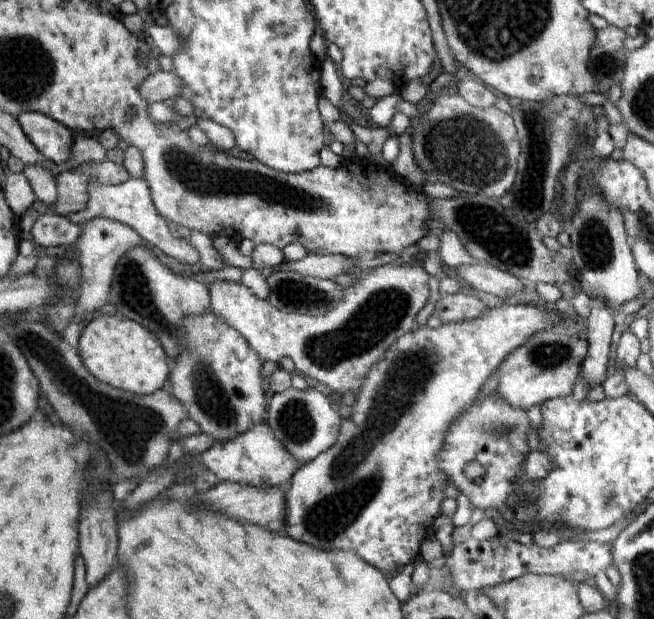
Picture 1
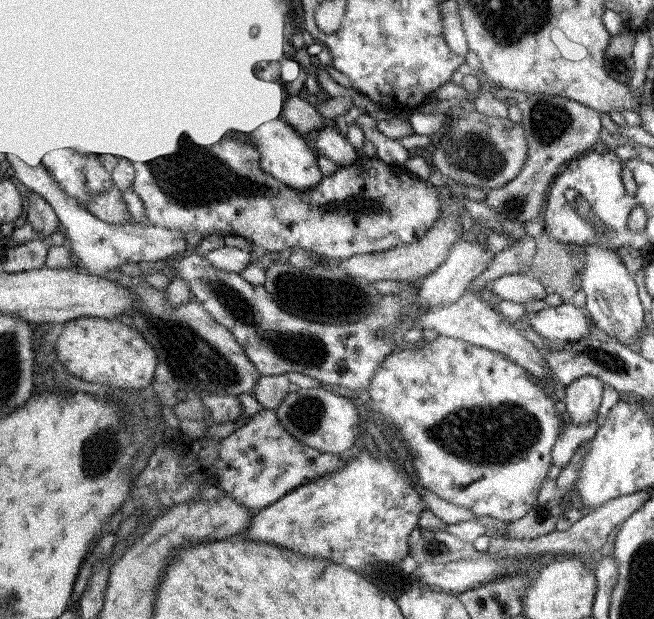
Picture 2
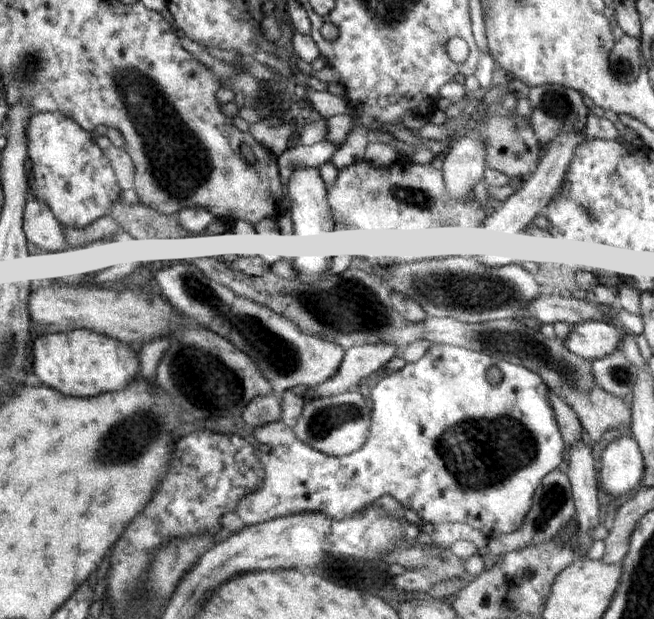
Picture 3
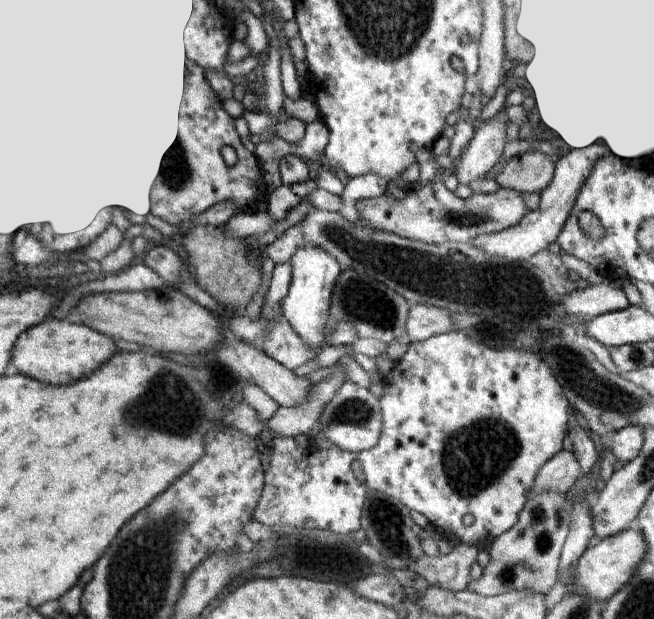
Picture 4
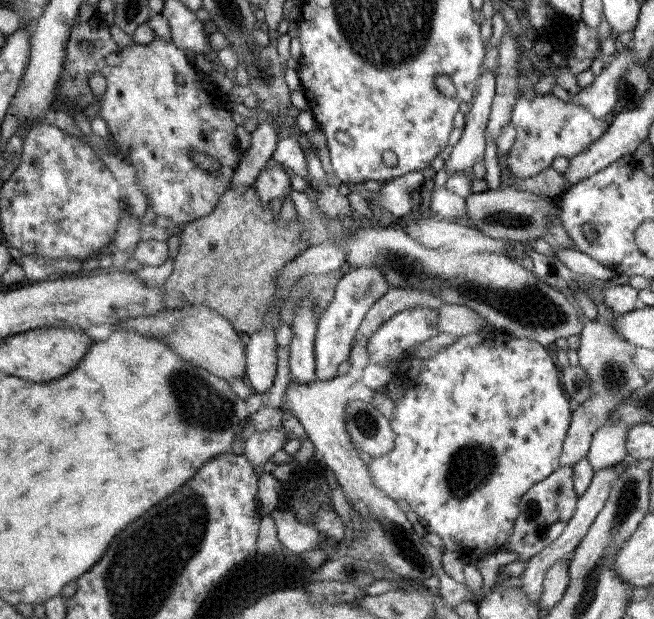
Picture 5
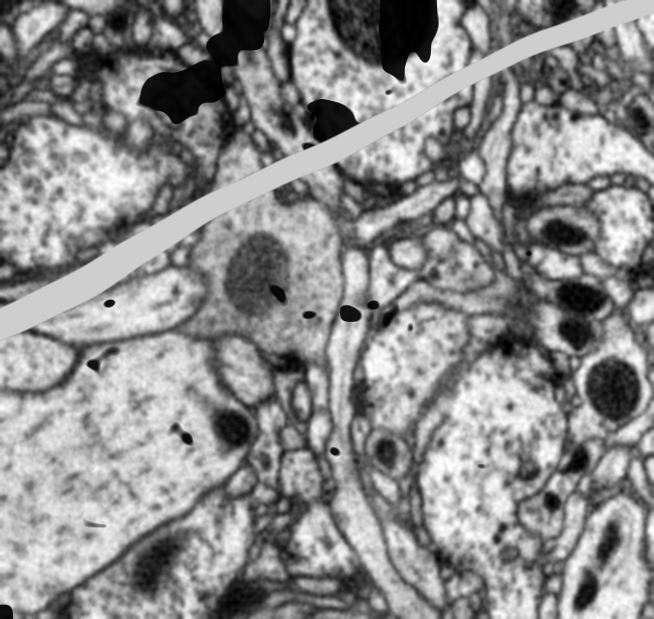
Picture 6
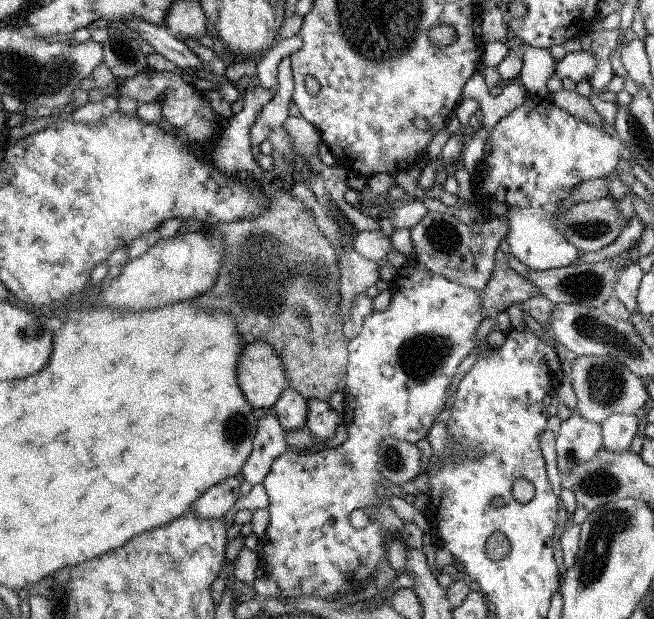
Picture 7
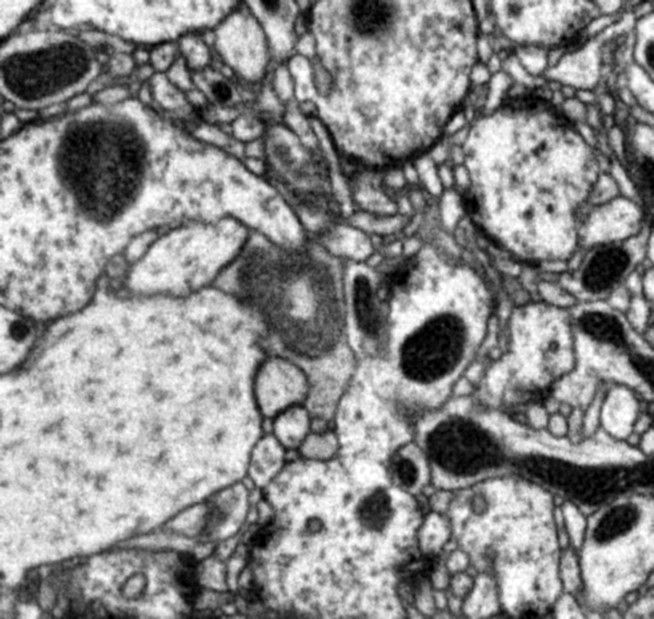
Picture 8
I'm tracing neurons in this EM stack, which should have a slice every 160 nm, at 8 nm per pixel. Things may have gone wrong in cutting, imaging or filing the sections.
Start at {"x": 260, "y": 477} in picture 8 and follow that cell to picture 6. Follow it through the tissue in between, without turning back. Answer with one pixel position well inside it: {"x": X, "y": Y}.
{"x": 265, "y": 456}

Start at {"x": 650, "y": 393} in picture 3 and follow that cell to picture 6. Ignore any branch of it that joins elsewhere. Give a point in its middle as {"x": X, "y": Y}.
{"x": 606, "y": 581}

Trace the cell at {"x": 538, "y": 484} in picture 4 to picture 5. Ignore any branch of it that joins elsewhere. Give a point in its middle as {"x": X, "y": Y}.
{"x": 607, "y": 357}

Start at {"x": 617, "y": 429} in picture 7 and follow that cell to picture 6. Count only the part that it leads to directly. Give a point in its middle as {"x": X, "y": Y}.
{"x": 612, "y": 469}

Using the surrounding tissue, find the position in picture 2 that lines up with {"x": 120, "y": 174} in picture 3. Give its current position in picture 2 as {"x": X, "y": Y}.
{"x": 120, "y": 185}

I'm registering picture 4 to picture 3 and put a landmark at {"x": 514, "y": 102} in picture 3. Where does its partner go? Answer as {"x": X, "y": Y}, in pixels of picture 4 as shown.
{"x": 514, "y": 112}

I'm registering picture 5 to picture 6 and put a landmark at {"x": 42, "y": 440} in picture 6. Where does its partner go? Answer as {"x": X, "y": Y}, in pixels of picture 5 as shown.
{"x": 36, "y": 428}

